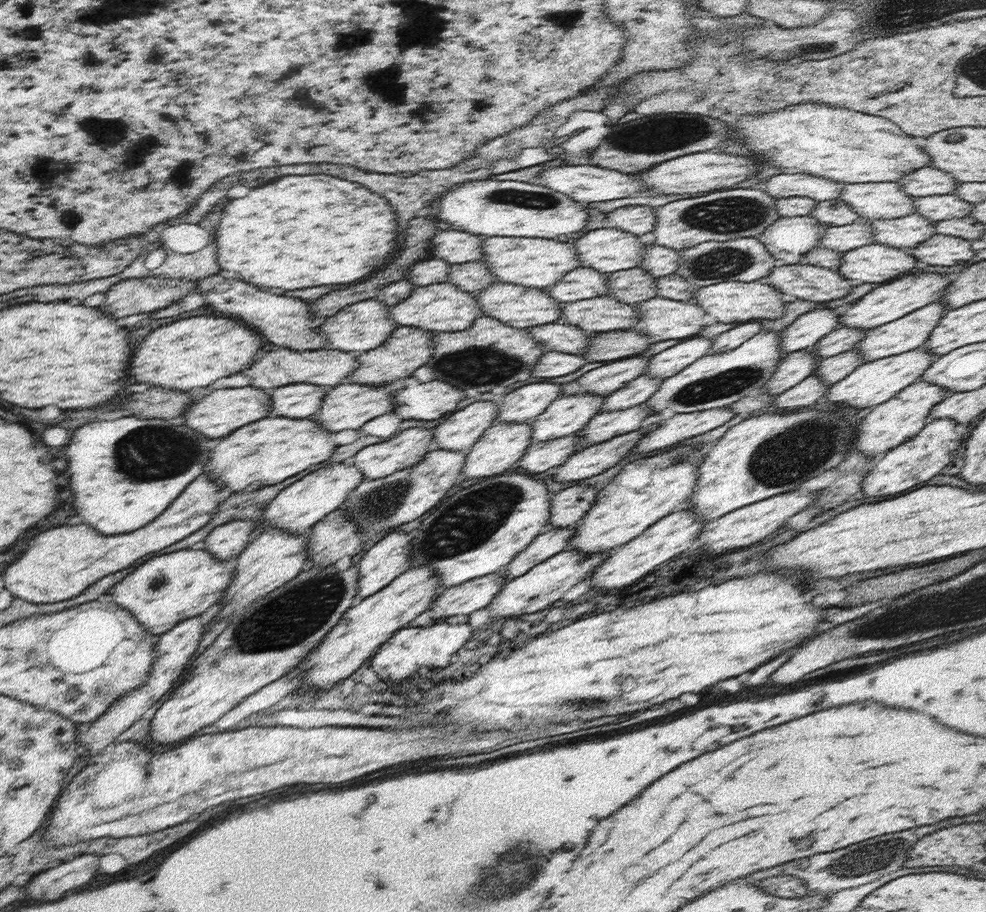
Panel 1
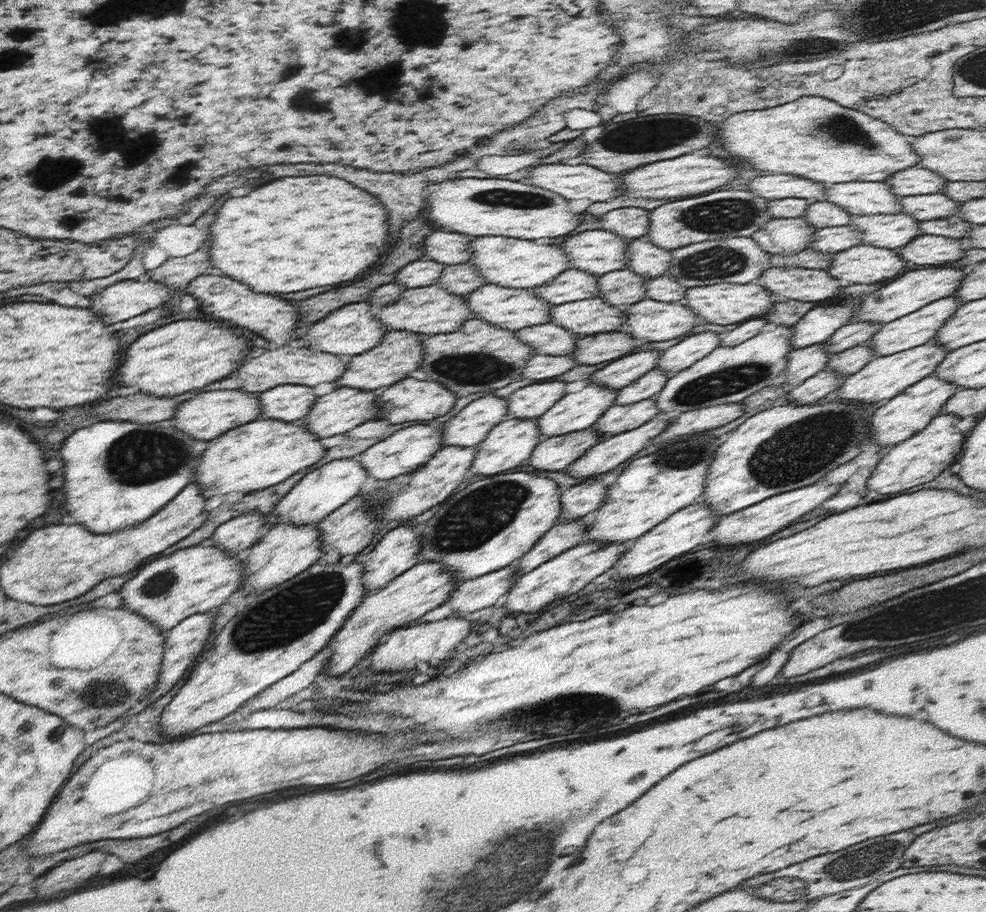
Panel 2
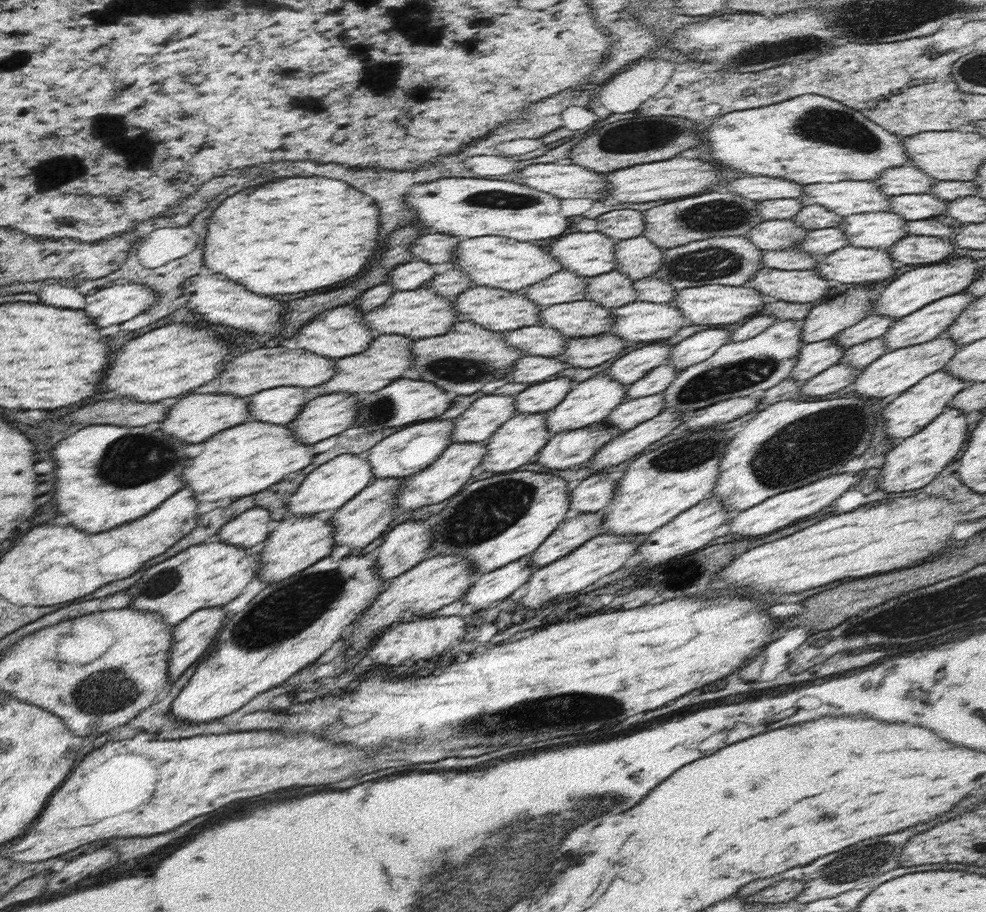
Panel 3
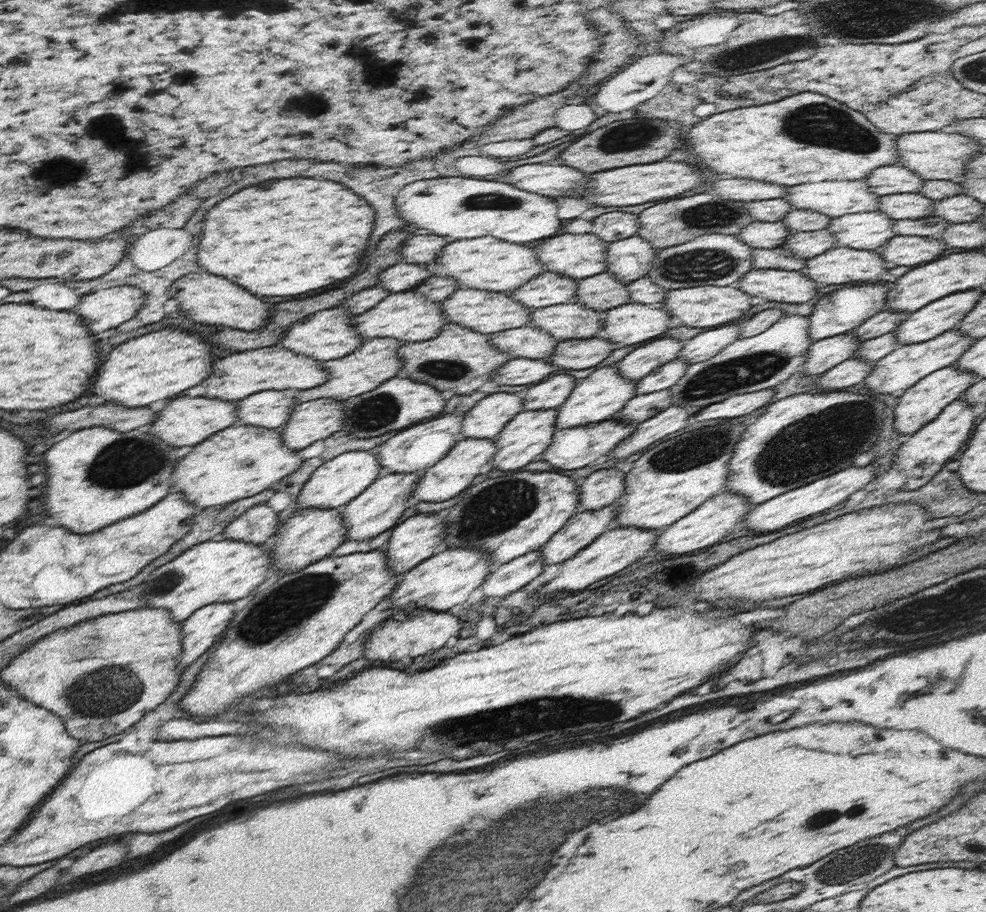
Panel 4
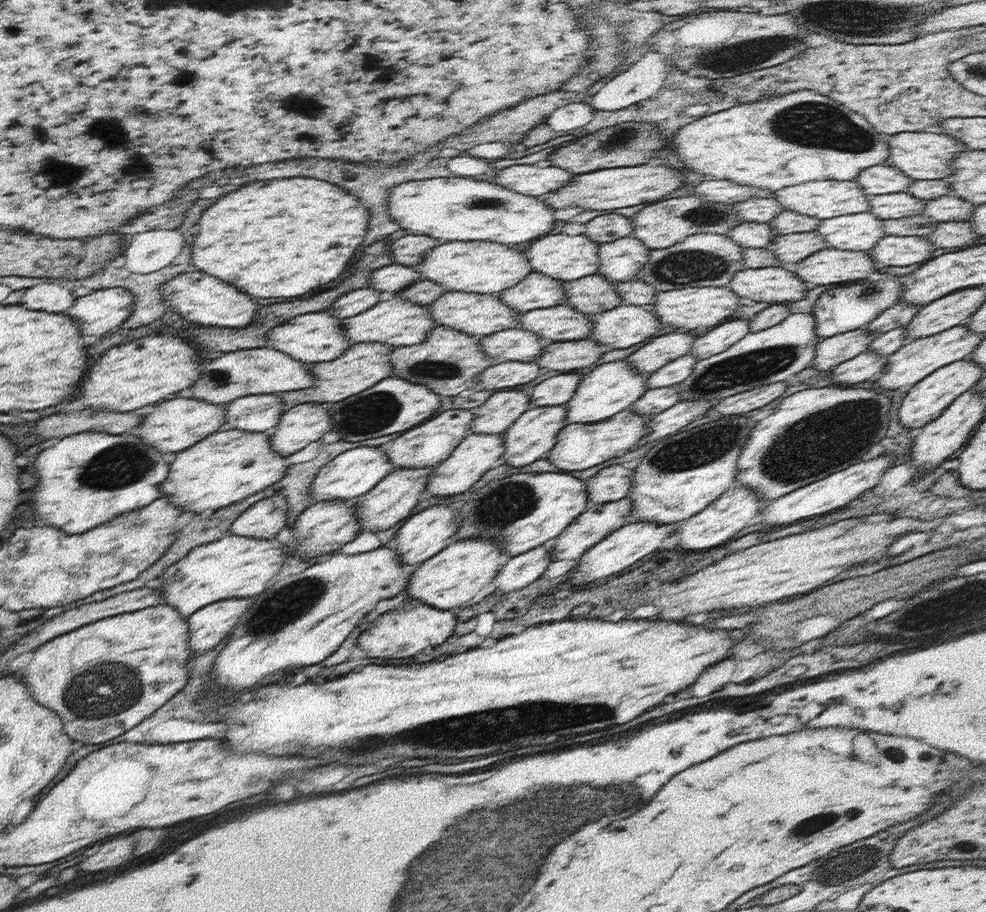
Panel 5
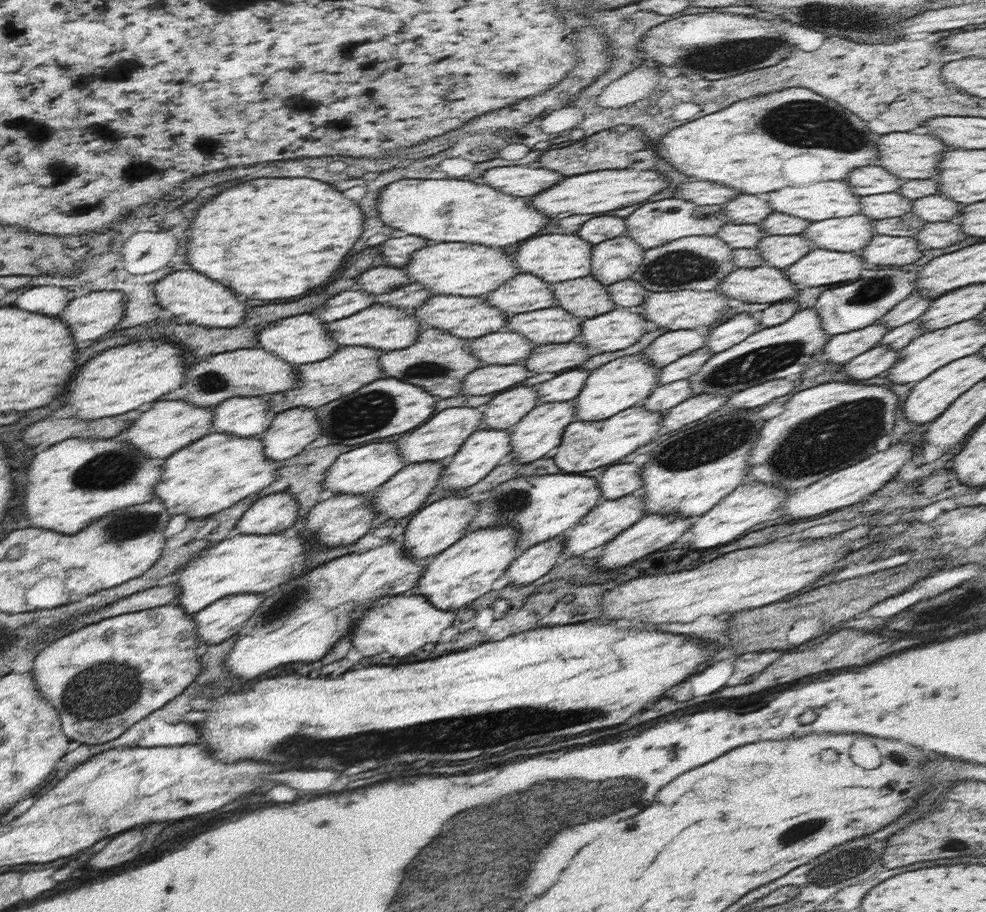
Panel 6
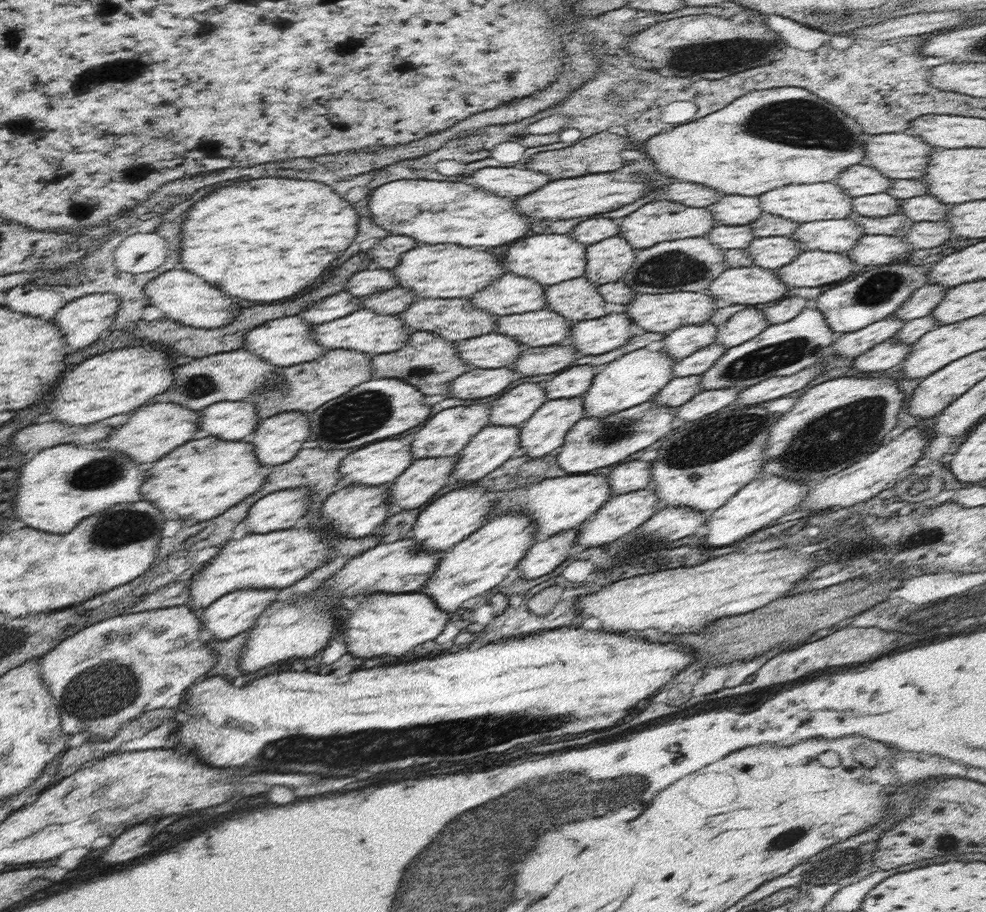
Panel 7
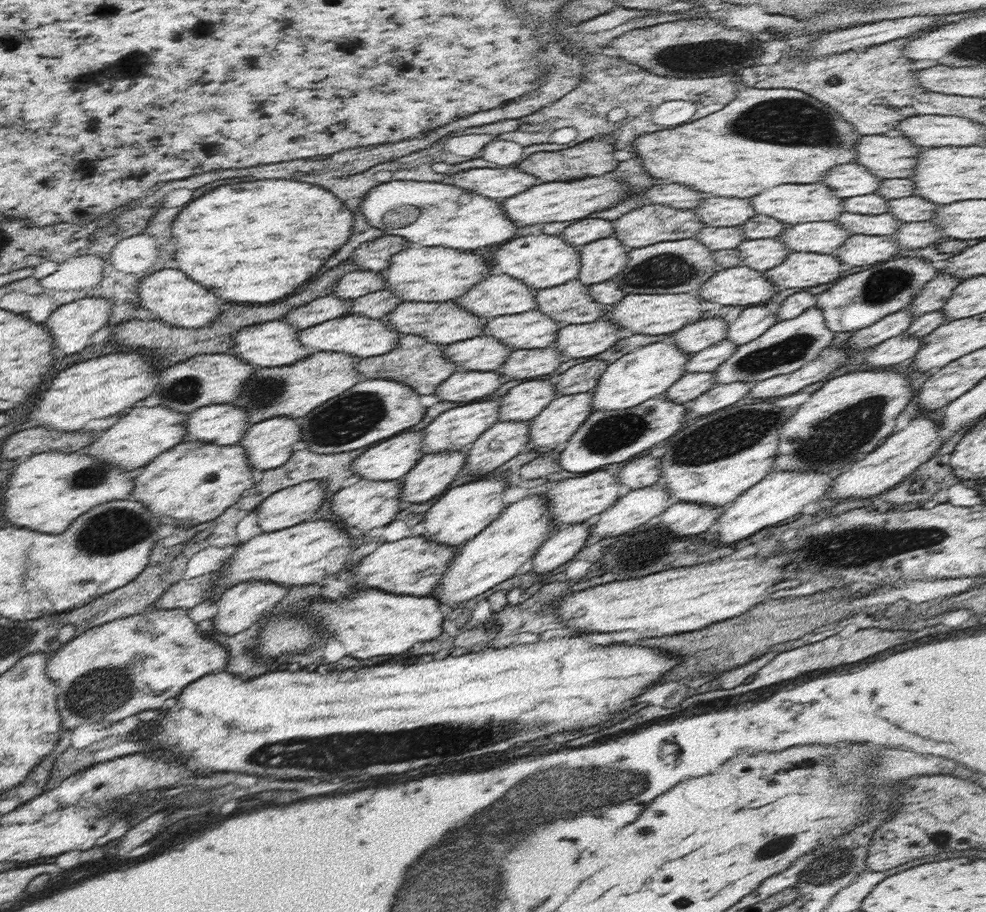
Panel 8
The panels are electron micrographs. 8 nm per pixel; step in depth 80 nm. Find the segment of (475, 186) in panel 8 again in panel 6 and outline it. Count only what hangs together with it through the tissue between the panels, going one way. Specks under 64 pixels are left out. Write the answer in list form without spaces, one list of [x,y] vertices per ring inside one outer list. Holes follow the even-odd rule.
[[[515,163],[485,170],[478,179],[480,183],[500,192],[526,198],[538,195],[538,192],[546,191],[554,187],[554,184],[560,184],[560,180],[562,176],[559,172]]]

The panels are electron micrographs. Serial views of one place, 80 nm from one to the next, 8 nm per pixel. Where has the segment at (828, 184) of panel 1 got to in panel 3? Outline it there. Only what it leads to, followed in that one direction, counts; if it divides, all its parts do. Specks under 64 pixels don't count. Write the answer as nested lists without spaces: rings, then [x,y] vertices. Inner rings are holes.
[[[744,176],[729,183],[730,191],[750,200],[800,199],[804,185],[768,176]]]

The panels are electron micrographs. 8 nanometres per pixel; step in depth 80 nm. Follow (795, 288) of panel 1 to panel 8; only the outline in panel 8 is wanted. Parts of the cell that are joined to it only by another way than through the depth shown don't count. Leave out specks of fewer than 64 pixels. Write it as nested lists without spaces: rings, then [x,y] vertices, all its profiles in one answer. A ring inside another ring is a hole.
[[[742,264],[716,271],[699,288],[699,296],[708,302],[724,306],[760,305],[780,291],[767,276],[759,270],[752,270]]]

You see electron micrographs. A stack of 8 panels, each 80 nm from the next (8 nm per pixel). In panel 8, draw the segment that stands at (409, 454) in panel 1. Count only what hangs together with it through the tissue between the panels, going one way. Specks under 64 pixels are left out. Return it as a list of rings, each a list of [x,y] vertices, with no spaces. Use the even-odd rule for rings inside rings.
[[[497,399],[488,401],[474,401],[467,404],[459,404],[457,407],[444,412],[438,416],[424,432],[424,442],[422,442],[422,452],[448,452],[448,450],[460,450],[464,444],[466,448],[471,446],[475,440],[480,438],[493,424],[498,421],[499,403]]]

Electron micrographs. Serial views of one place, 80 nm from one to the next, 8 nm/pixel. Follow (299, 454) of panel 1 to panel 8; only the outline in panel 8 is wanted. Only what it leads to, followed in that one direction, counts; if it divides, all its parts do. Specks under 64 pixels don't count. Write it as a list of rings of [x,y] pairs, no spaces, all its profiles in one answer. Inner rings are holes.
[[[187,439],[156,456],[140,476],[136,476],[130,498],[150,508],[161,524],[195,527],[214,522],[245,492],[255,486],[252,470],[240,444],[218,446]]]

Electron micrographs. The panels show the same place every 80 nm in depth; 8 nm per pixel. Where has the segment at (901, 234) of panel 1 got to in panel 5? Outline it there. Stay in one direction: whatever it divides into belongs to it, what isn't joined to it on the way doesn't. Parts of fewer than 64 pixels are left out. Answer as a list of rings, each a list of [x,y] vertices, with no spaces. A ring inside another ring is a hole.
[[[869,210],[821,220],[815,230],[825,240],[826,248],[869,251],[884,238],[883,219]]]

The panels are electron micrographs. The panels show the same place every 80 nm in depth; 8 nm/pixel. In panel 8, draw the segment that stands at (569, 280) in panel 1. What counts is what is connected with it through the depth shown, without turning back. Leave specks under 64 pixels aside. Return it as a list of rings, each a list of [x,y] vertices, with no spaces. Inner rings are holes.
[[[495,271],[458,297],[458,301],[468,312],[490,319],[536,309],[535,292],[521,280]]]

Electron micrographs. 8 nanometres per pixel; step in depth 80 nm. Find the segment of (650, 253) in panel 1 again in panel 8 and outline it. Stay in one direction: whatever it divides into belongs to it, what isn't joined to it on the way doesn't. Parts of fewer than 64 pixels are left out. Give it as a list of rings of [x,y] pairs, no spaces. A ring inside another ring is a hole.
[[[615,235],[585,244],[579,249],[580,272],[578,278],[586,285],[610,280],[627,263],[628,252]]]

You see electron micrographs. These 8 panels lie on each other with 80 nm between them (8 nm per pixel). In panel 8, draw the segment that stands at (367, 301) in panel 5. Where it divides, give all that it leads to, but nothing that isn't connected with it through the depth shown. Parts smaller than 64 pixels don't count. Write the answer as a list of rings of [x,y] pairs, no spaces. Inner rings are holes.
[[[330,293],[315,298],[308,304],[294,308],[294,310],[287,312],[284,317],[290,321],[293,328],[301,331],[321,322],[348,314],[347,310],[350,308],[352,301],[353,299],[338,298]]]

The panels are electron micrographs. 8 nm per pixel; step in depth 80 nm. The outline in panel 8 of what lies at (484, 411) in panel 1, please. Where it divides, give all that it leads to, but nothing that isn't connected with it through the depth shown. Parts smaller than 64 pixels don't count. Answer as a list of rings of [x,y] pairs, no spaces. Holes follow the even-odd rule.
[[[528,379],[497,399],[498,420],[531,421],[556,398],[554,380]]]

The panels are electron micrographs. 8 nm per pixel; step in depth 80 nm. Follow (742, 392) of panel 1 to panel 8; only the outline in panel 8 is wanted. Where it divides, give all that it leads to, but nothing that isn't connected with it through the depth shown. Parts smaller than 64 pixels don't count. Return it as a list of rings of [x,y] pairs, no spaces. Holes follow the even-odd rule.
[[[807,308],[790,320],[779,320],[762,336],[737,347],[728,360],[715,371],[714,385],[732,382],[760,382],[779,374],[788,374],[814,360],[825,348],[838,339],[826,324],[821,308]]]

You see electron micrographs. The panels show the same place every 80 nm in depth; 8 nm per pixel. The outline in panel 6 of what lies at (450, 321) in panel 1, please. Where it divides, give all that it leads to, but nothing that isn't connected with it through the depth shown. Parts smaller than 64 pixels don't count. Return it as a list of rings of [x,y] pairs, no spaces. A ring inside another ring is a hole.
[[[374,302],[368,308],[364,308],[352,316],[328,323],[327,331],[331,334],[331,338],[337,342],[337,346],[369,346],[387,352],[408,348],[416,342],[417,336],[422,330],[415,317],[415,311],[406,312],[395,306]]]

